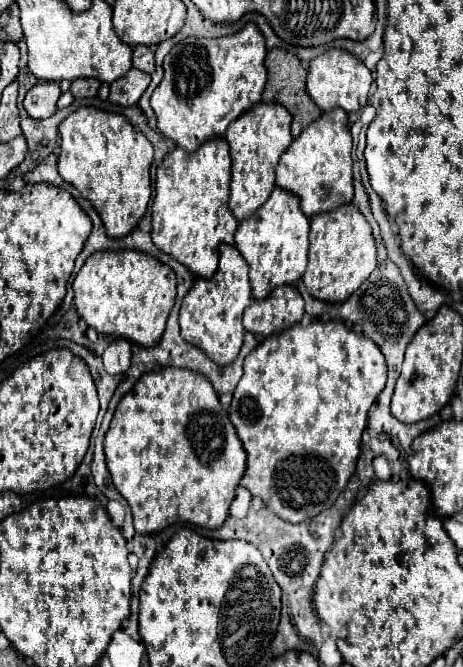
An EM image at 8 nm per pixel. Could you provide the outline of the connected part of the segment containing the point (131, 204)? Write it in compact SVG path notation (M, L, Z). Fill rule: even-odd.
M83 106L67 116L59 126L59 134L61 152L57 168L61 178L89 198L109 236L127 236L147 212L151 200L149 166L153 160L153 146L133 124L129 124L129 120L125 120L125 116L93 106Z

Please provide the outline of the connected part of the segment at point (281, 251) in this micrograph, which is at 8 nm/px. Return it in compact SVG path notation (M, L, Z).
M275 186L269 200L253 216L239 222L235 246L249 264L251 290L257 300L269 296L269 292L281 284L299 282L307 266L307 236L309 218L301 212L301 200L279 186Z

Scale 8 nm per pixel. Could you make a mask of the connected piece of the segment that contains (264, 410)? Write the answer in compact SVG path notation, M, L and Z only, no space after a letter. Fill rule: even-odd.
M313 318L313 320L307 320L307 322L293 324L291 328L281 330L279 334L273 334L273 336L265 338L245 358L243 376L241 376L235 392L233 392L233 400L231 400L231 406L229 406L229 420L233 422L233 426L237 430L237 436L243 442L243 448L247 452L247 470L245 470L239 484L243 488L247 488L253 496L259 496L271 512L275 512L279 518L283 518L287 522L303 522L311 516L317 516L321 510L331 508L335 504L337 496L341 494L341 490L345 488L347 480L355 472L355 464L357 464L357 458L361 454L361 434L363 434L365 424L367 424L367 410L377 400L381 388L385 386L385 380L387 380L387 366L385 366L385 356L383 356L381 348L373 340L369 340L367 336L353 332L341 320L321 322L321 320Z

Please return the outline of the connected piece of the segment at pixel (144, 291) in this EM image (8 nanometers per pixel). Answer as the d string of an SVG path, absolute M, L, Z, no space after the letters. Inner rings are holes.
M139 250L95 252L73 282L79 316L97 332L125 338L139 346L159 342L169 312L175 304L175 272L157 258Z

